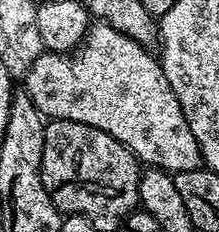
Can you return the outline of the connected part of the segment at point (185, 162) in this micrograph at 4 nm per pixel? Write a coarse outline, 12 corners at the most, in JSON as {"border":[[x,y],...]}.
{"border":[[98,20],[43,52],[43,119],[100,128],[139,163],[203,165],[161,61]]}

